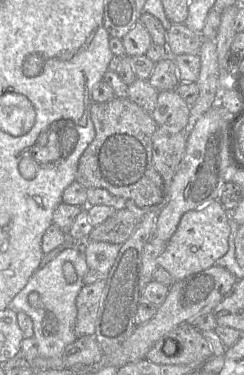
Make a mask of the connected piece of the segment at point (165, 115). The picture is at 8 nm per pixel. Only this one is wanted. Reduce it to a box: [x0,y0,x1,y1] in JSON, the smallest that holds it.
[152,90,192,132]

